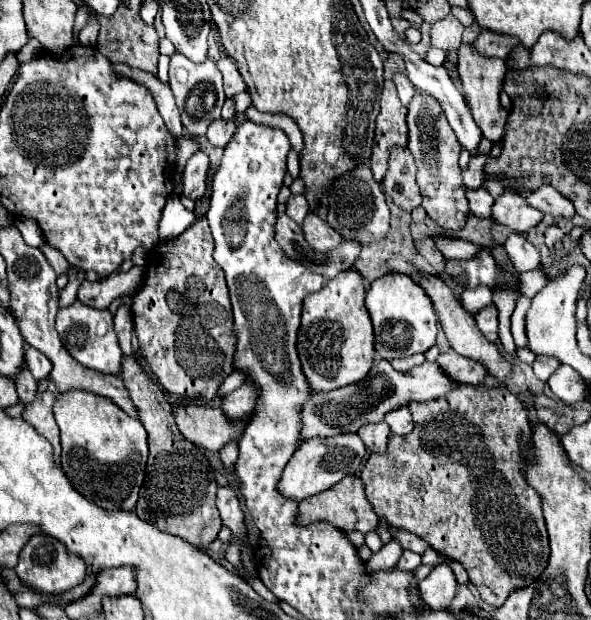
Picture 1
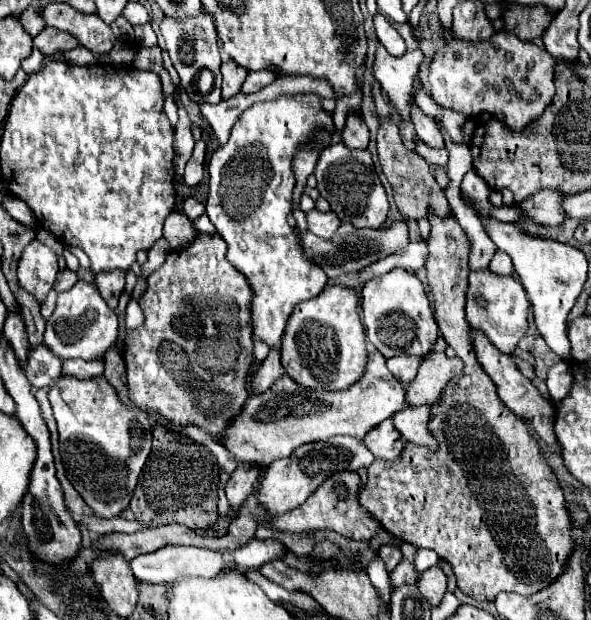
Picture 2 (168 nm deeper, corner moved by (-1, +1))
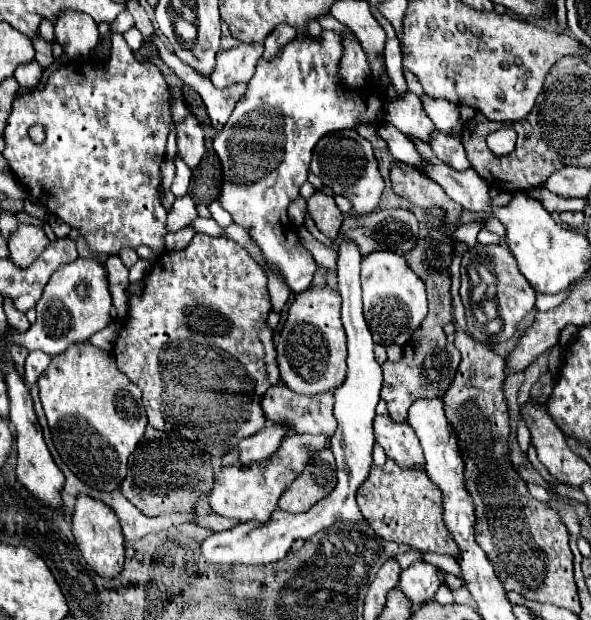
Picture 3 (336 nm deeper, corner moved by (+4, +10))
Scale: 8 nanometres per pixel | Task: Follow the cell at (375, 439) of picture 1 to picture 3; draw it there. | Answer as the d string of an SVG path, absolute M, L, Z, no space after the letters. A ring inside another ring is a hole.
M389 414L375 418L375 438L383 446L389 460L401 468L423 468L425 458L413 428L403 422L393 422Z

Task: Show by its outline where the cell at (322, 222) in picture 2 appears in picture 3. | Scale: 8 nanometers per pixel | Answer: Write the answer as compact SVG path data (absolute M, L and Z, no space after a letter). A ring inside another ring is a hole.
M315 192L309 200L307 200L307 212L311 216L311 220L315 222L315 226L331 240L337 240L339 236L339 228L343 224L343 214L337 208L335 200L323 192Z

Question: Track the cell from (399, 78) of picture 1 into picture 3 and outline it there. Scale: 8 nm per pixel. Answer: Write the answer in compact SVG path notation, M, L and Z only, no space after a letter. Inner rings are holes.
M433 134L431 150L433 150L433 154L443 164L447 164L447 166L451 166L455 170L467 170L467 168L471 168L471 164L469 164L469 160L465 156L465 150L463 150L459 138L445 136L445 134Z

